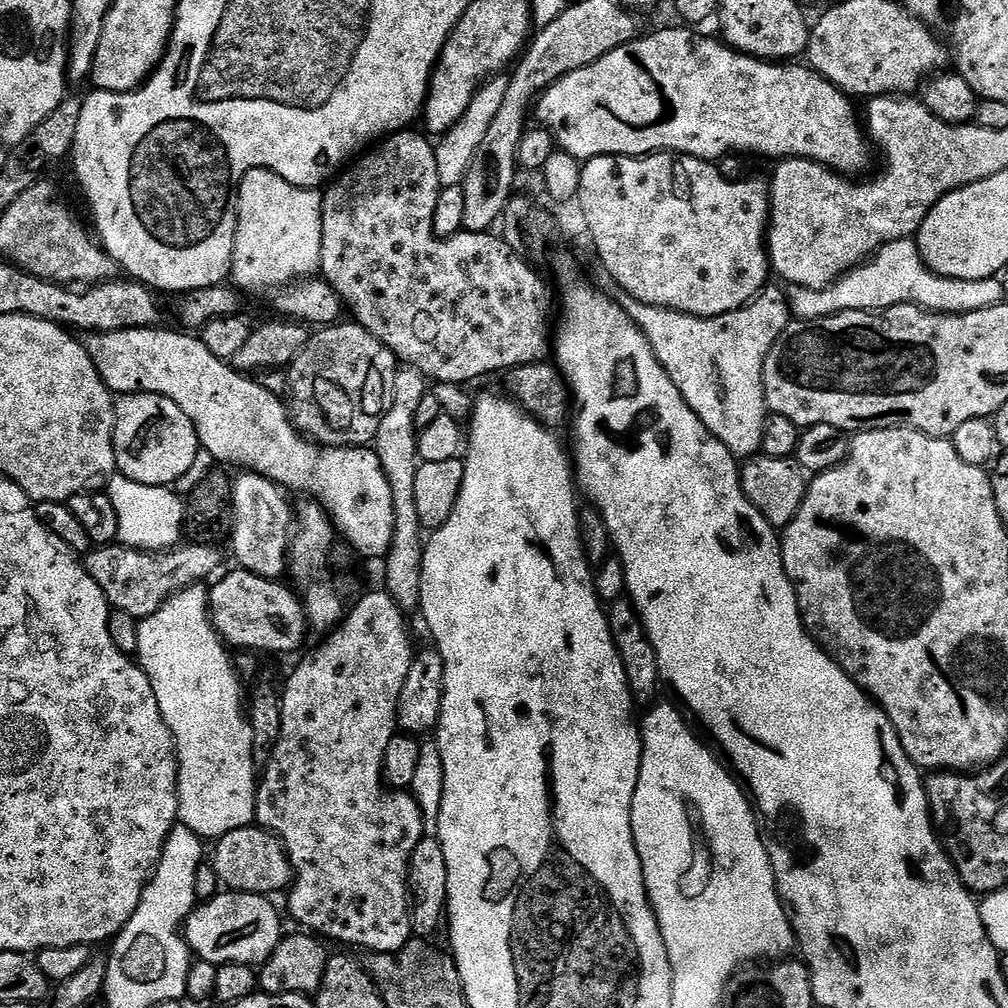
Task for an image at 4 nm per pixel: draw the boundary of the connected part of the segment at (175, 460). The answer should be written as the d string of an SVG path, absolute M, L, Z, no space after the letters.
M135 392L133 396L120 396L115 401L116 405L116 425L114 426L114 454L116 455L116 467L119 475L130 478L134 482L142 482L146 486L165 486L175 485L175 480L180 480L192 467L196 464L196 455L201 455L202 449L200 439L196 433L194 422L190 422L190 418L186 418L186 414L182 414L182 406L174 406L174 402L170 402L170 398L159 396L158 394L150 394L149 392Z

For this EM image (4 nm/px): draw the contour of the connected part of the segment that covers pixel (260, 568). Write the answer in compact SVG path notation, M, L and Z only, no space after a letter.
M247 470L241 471L239 475L240 477L235 477L232 480L232 510L230 513L232 519L230 524L230 529L232 528L232 552L236 555L237 560L235 563L248 572L265 576L271 580L280 580L283 577L283 572L285 575L288 568L288 549L294 531L293 505L291 503L288 505L287 498L283 496L285 493L264 476Z

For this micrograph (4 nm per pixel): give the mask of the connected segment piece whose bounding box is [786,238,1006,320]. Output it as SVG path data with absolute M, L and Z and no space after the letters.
M915 239L895 240L884 244L877 252L873 252L867 260L851 268L849 272L825 288L807 288L806 286L791 285L787 289L788 308L797 320L817 320L833 316L839 312L878 312L885 308L893 308L899 304L918 304L930 312L973 312L989 308L995 304L1005 303L1003 279L991 280L951 280L945 276L934 274L924 266Z

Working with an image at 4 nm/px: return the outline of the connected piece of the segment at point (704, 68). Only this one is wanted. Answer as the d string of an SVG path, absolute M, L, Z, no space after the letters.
M679 26L680 28L664 28L661 32L652 32L649 36L641 35L639 38L630 41L629 44L623 44L618 46L614 50L610 50L610 54L606 54L602 58L598 58L598 62L590 62L590 66L582 66L582 70L574 70L570 74L566 74L558 82L554 82L547 90L541 92L540 99L536 101L534 105L534 116L538 119L539 127L548 129L548 133L555 138L557 145L563 151L568 152L572 156L576 157L577 160L583 162L585 160L593 160L596 156L650 156L657 152L671 152L673 154L679 154L681 156L697 156L699 160L707 160L709 162L719 161L721 158L729 154L745 154L749 152L752 156L776 156L775 158L791 158L797 156L803 160L813 160L819 164L825 164L826 167L834 169L834 171L841 174L856 174L852 172L864 172L868 168L868 163L872 160L873 149L870 147L869 137L866 135L865 125L856 117L856 108L851 104L853 101L849 99L845 93L841 92L839 88L835 88L825 76L819 76L817 72L812 71L811 67L803 66L799 68L799 63L796 62L769 62L767 60L761 60L755 56L747 56L745 52L737 52L735 48L729 48L727 44L721 42L719 39L716 40L712 36L703 36L700 30L693 30L688 26Z

